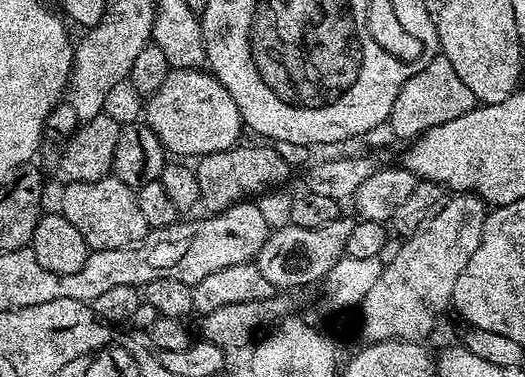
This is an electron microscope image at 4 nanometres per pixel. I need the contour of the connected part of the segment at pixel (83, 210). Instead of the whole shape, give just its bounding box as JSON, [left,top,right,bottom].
[58,174,150,251]

